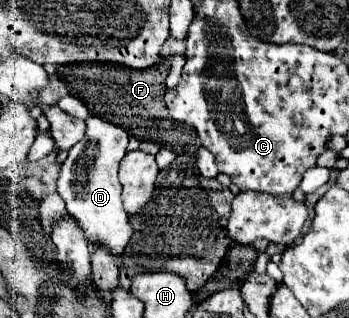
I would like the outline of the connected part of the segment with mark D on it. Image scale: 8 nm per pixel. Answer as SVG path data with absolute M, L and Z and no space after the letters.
M87 117L87 135L69 151L57 179L57 191L67 203L67 213L77 221L79 229L85 233L89 245L99 245L111 255L121 257L133 235L129 225L129 215L123 209L121 183L117 179L117 169L127 153L129 135L125 129L103 121L101 117Z

